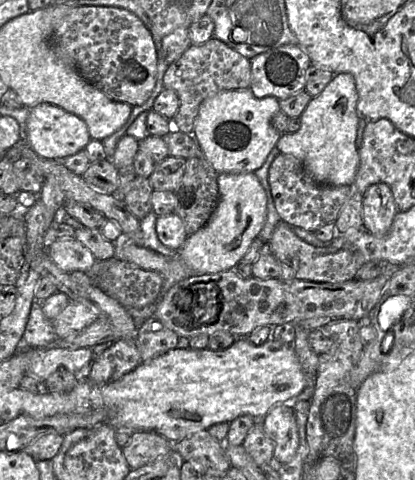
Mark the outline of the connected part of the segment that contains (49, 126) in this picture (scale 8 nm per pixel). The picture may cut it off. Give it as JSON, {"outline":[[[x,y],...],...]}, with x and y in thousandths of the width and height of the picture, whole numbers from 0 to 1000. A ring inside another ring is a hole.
{"outline":[[[96,215],[70,227],[65,248],[67,302],[106,331],[152,335],[202,313],[219,294],[207,254],[190,242],[120,215]]]}

